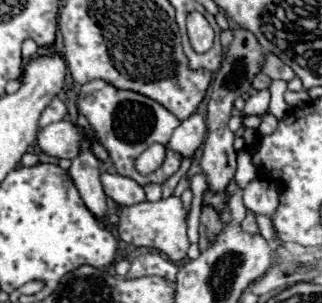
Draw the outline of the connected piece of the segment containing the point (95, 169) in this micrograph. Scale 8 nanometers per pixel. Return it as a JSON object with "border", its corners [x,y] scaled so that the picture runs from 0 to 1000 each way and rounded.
{"border":[[[261,492],[248,518],[224,525],[224,551],[211,558],[211,571],[224,578],[230,611],[286,710],[298,723],[323,723],[335,710],[335,677],[329,637],[311,604],[311,531],[273,492]]]}

